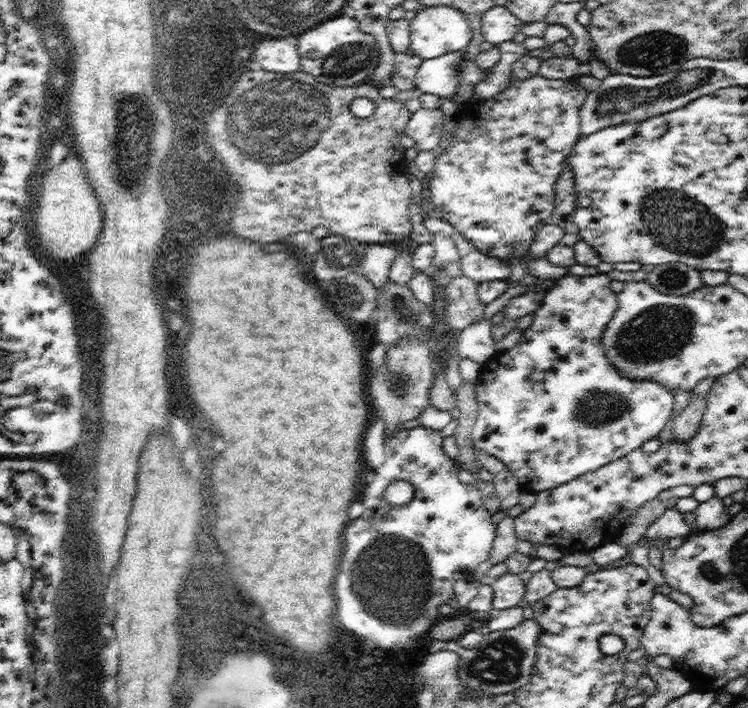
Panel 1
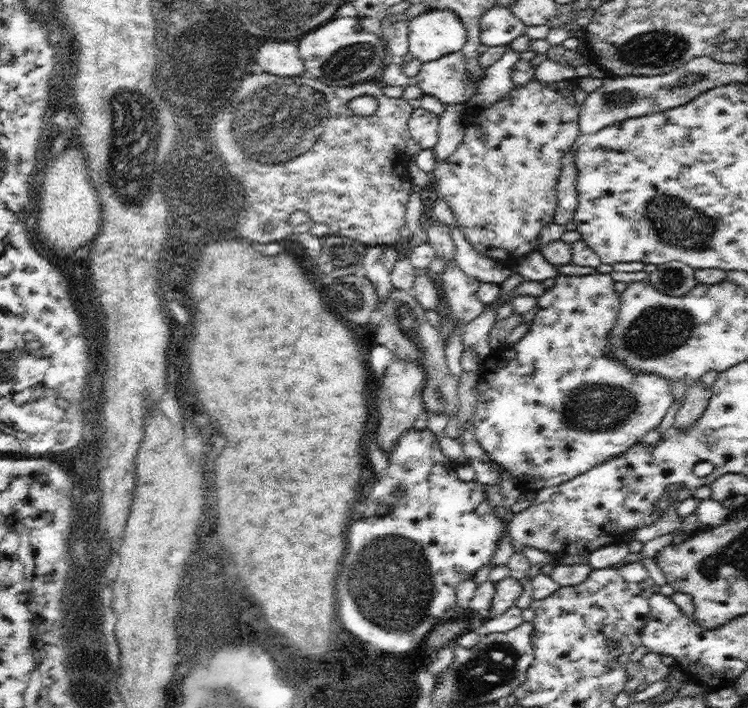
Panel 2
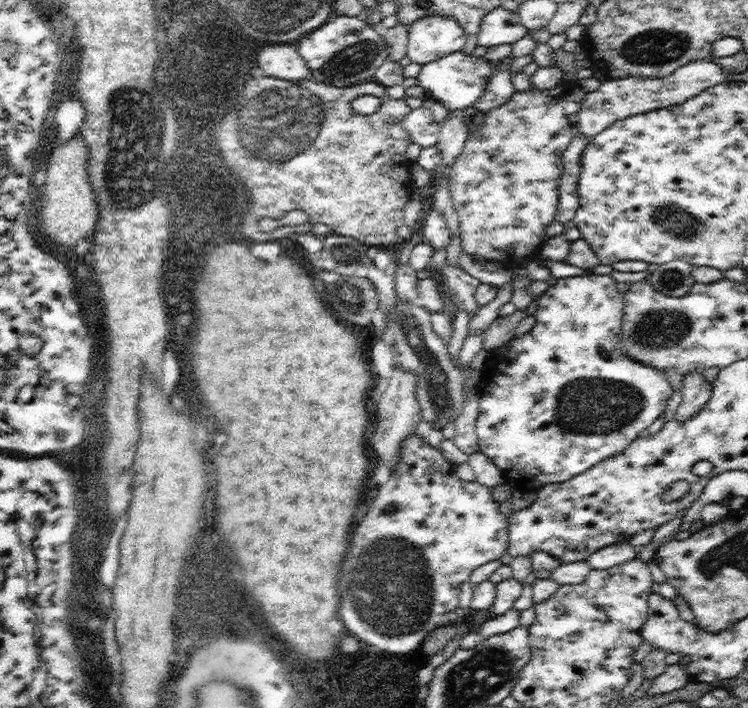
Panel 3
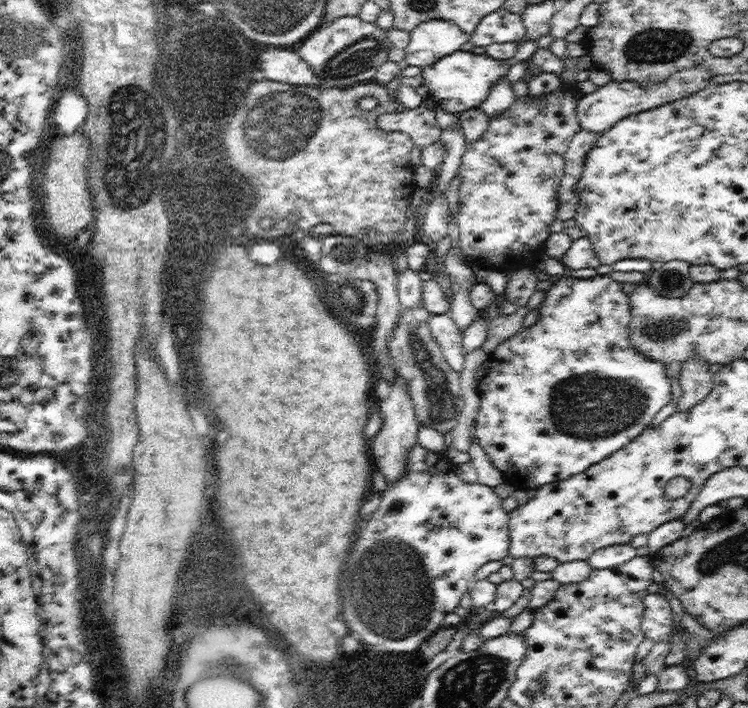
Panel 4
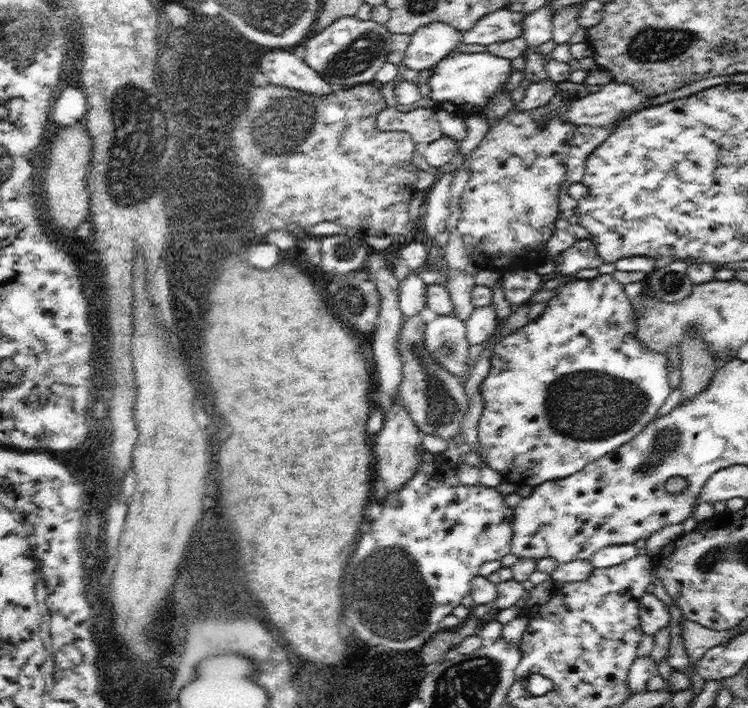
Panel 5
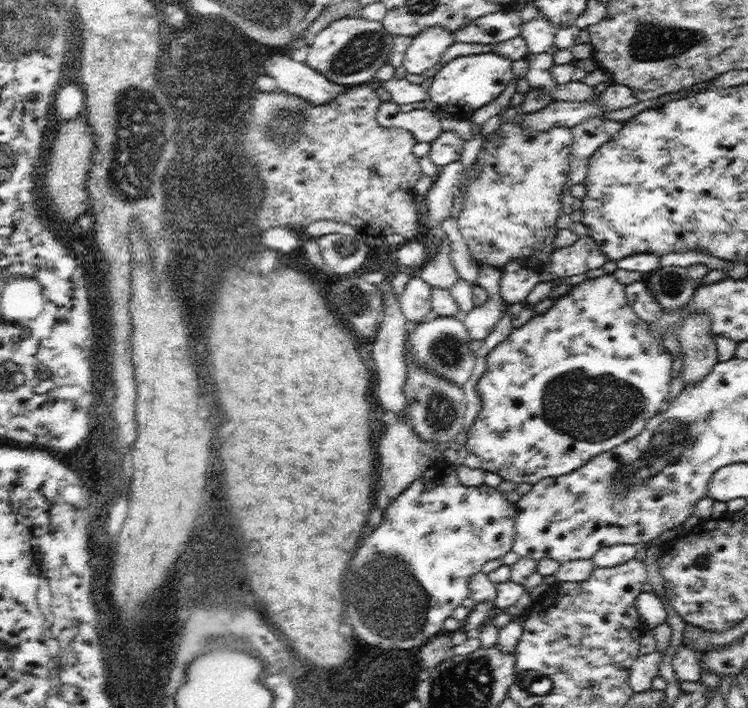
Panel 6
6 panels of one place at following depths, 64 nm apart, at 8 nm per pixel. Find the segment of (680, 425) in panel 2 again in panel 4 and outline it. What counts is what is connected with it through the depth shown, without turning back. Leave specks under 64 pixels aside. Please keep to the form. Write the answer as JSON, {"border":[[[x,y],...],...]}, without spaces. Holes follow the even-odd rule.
{"border":[[[691,356],[681,364],[679,372],[679,386],[683,390],[681,398],[677,400],[677,412],[689,412],[695,408],[713,388],[713,374],[709,372],[709,362],[699,360],[699,356]]]}

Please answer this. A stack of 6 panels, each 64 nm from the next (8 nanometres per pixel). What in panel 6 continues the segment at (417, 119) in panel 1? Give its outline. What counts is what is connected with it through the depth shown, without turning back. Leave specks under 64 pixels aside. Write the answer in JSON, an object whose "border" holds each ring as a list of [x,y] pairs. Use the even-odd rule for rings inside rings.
{"border":[[[381,102],[377,110],[377,122],[383,128],[399,128],[413,134],[417,142],[433,142],[443,132],[437,112],[429,110],[409,110],[401,112],[401,108],[393,102]]]}

